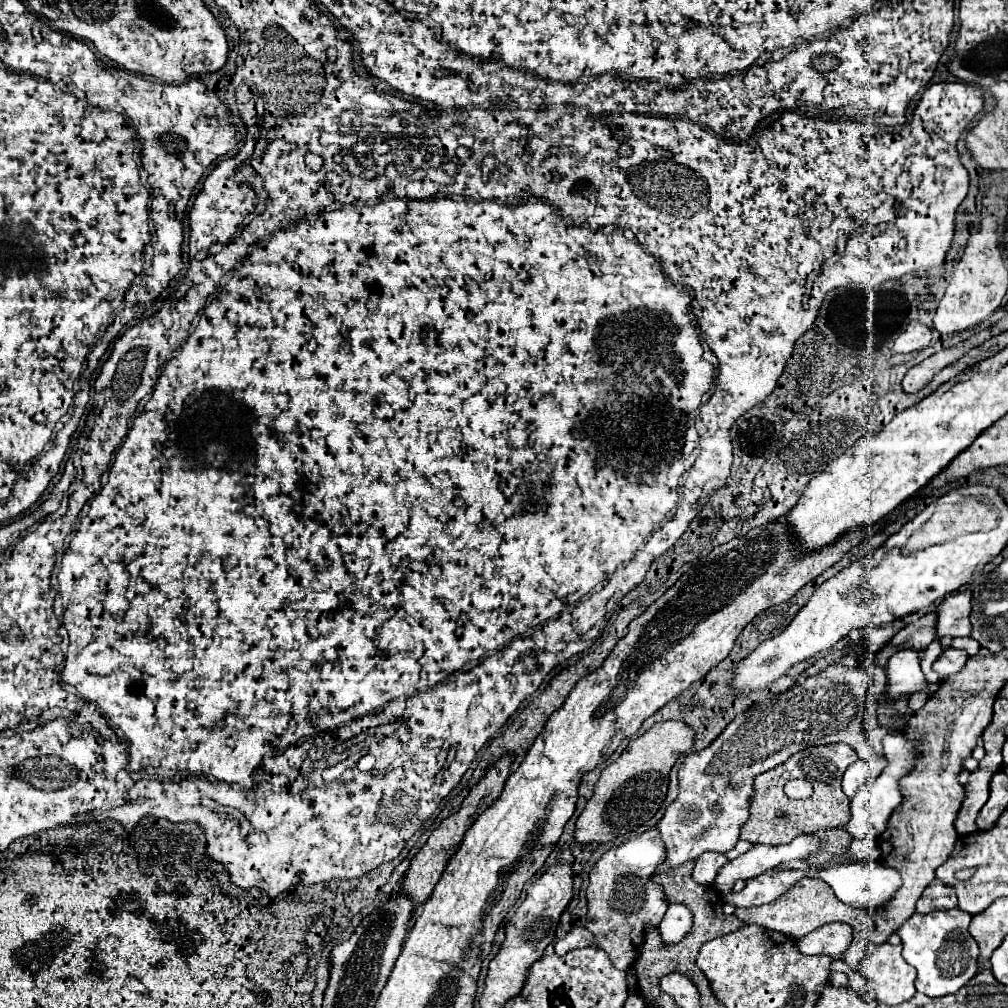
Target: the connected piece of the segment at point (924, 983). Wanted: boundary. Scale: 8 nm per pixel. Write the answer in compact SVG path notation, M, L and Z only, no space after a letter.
M938 909L934 913L916 913L912 915L900 929L898 935L902 939L902 957L916 967L916 989L930 997L940 997L948 993L956 993L962 985L966 985L978 973L978 943L970 937L968 925L972 915L962 913L960 909Z

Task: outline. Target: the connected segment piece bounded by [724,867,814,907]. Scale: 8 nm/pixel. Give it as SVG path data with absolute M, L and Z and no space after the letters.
M768 869L766 873L752 877L746 881L746 887L740 893L728 893L724 901L734 907L752 907L752 905L766 905L788 893L800 879L814 875L814 871L800 871L800 869Z

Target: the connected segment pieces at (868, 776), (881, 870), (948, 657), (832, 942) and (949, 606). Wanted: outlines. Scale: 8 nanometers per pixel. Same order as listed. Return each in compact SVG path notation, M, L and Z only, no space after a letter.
M856 761L852 763L846 771L844 771L844 779L842 779L842 789L848 797L854 797L856 789L868 781L878 779L878 775L882 773L882 769L886 767L886 761L880 763L872 763L872 761Z
M866 859L866 861L856 861L848 865L840 865L838 869L826 869L826 871L816 871L816 877L824 879L836 893L836 897L852 907L860 907L864 911L876 911L882 903L884 897L892 897L894 891L897 891L902 885L902 879L896 869L884 867L880 861Z
M950 647L942 653L940 659L934 661L934 671L940 675L940 679L946 679L946 677L952 677L954 673L960 673L962 667L966 665L966 661L968 661L966 651Z
M826 923L812 933L796 939L796 945L806 955L828 955L840 959L852 941L850 925L846 923Z
M964 589L956 595L946 597L936 607L938 613L938 625L936 633L940 637L952 635L952 637L968 637L970 635L970 589Z

